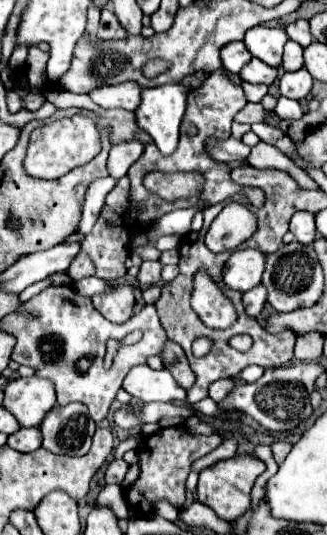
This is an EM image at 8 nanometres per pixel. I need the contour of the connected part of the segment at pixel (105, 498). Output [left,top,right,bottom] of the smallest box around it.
[97,484,131,519]

